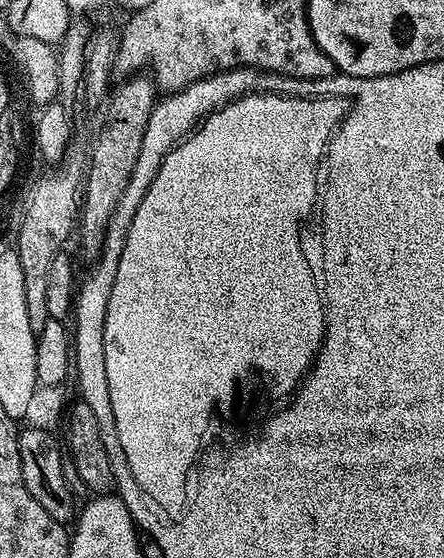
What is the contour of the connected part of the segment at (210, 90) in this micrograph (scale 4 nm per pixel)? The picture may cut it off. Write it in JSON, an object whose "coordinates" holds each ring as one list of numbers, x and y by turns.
{"coordinates":[[239,66,235,70,220,70,219,73,207,76,203,80,195,80,187,84,181,90,166,93,154,106,147,120,147,132,143,132,143,148,139,148,139,160,131,172,131,180,127,180,127,189,123,191,123,196,119,196,119,204,115,212,111,212,101,254,97,257,97,261,88,267,89,279,82,286,80,283,76,291,71,315,71,366,75,371,75,378,77,374,77,390,81,393,78,395,80,401,85,402,87,408,91,408,99,424,99,436,103,436,103,448,107,448,107,460,111,460,111,472,115,476,118,489,136,489,137,481,131,472,131,464,127,464,123,456,123,444,119,444,119,432,115,432,115,412,111,412,111,388,107,388,105,321,111,300,111,288,115,284,115,276,121,267,123,248,131,232,131,220,135,220,135,212,139,212,139,204,143,204,143,196,147,196,147,188,151,188,151,180,155,180,165,157,181,141,189,137,204,122,208,114,226,106,234,98,240,98,242,94,263,93,331,96,333,86,341,86,336,76,308,82,302,78,284,78,282,74,275,72]]}

